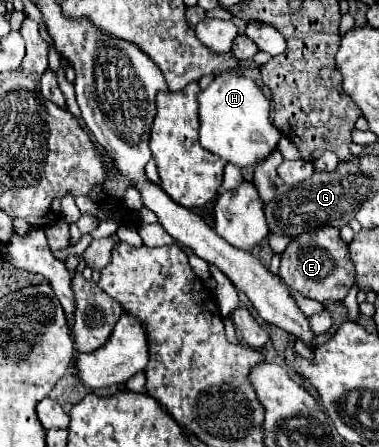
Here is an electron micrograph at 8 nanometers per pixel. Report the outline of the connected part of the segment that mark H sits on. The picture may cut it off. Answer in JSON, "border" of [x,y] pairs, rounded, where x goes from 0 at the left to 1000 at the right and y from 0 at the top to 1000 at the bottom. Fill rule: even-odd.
{"border":[[[625,163],[573,168],[525,213],[525,315],[546,338],[578,347],[599,365],[652,378],[699,360],[741,311],[741,293],[715,275],[710,257],[715,230],[668,177]]]}

